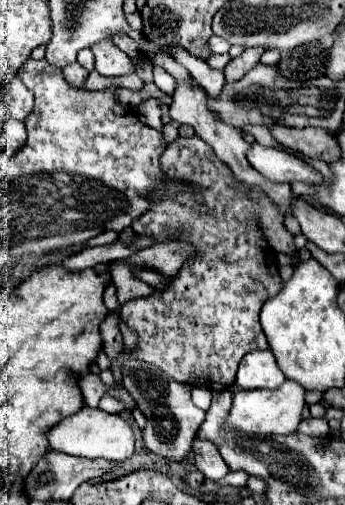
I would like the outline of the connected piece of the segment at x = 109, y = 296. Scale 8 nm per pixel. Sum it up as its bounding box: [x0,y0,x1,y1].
[103,283,119,312]

